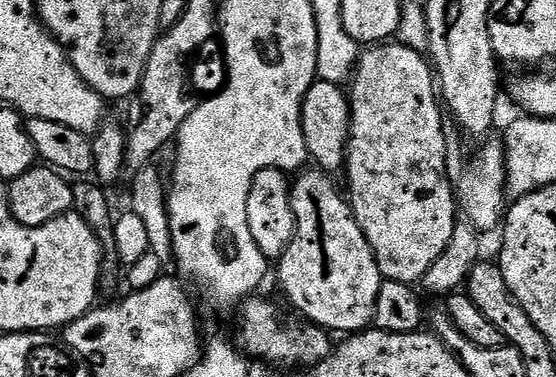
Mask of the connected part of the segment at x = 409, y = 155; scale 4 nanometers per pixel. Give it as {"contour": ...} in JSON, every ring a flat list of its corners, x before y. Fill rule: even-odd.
{"contour":[[381,43,363,50,351,85,352,129,348,132,346,174,352,213,366,235,366,243,370,243,370,251,374,251,381,278,412,285,423,279,434,259,446,251,458,216,457,195,448,176,449,134,444,133,434,69,421,50,399,43]]}

